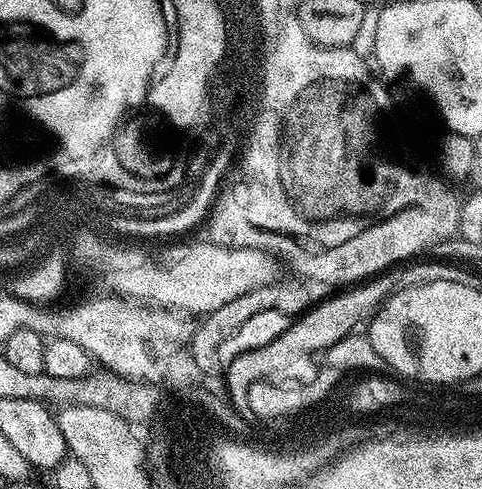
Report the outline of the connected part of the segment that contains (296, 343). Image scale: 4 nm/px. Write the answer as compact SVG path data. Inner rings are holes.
M387 269L349 289L339 290L331 299L315 302L309 311L302 312L293 320L294 323L287 331L279 333L275 339L254 347L251 351L242 351L230 363L226 371L226 387L230 390L229 402L242 405L246 402L246 394L253 382L269 380L271 377L293 368L293 363L306 359L309 355L321 356L330 346L340 341L355 330L358 322L369 320L374 312L393 295L390 288L390 269Z

